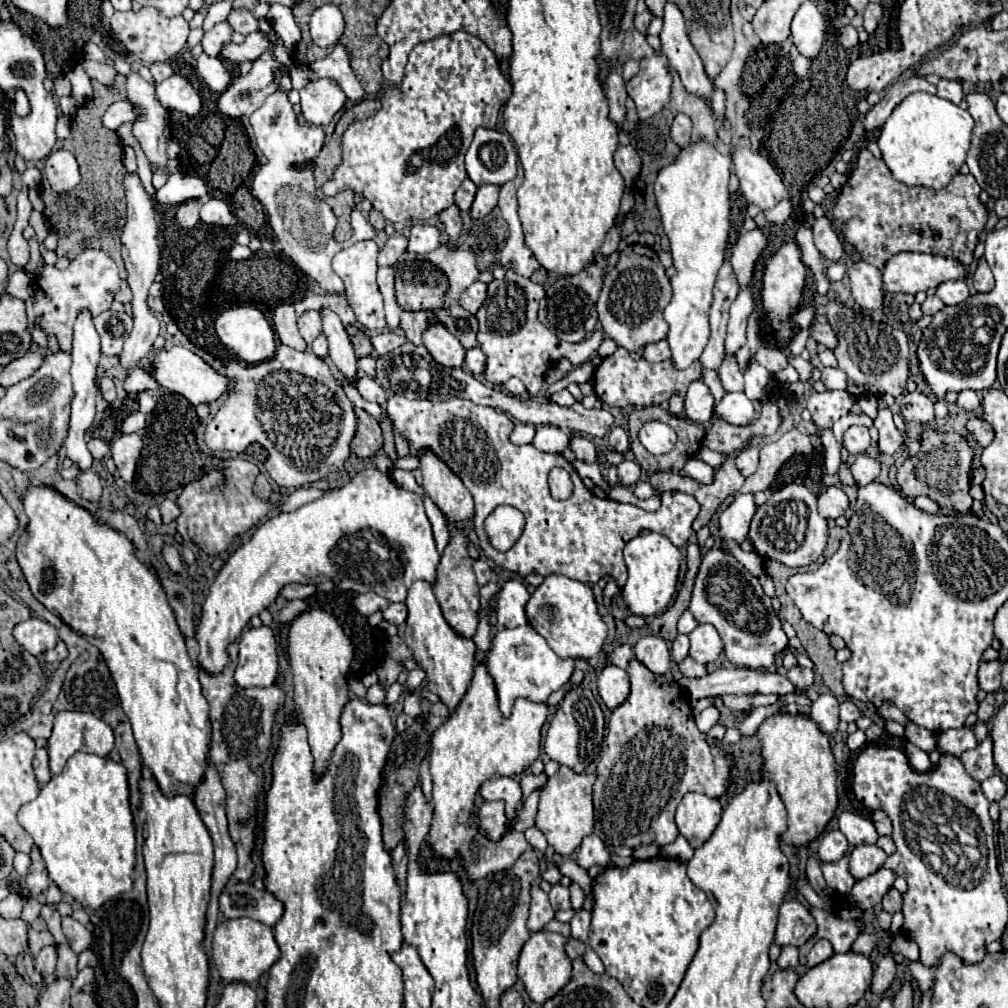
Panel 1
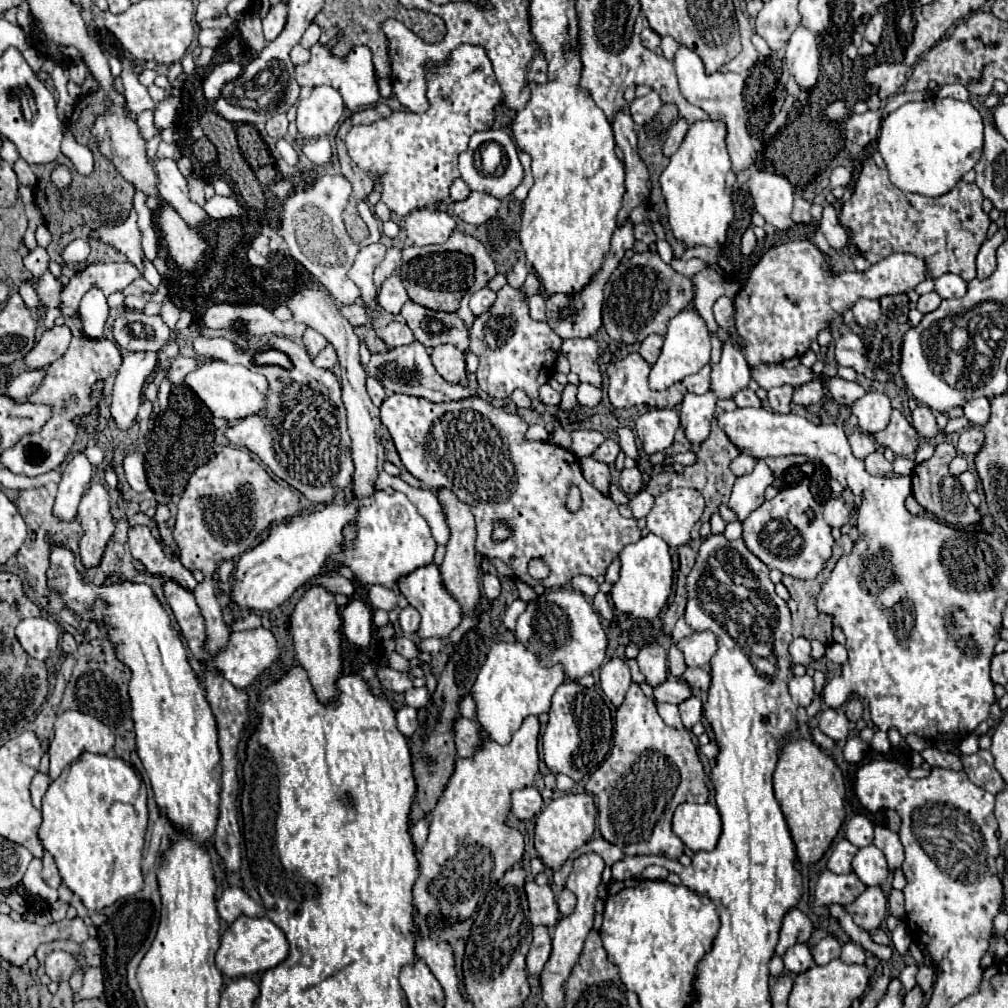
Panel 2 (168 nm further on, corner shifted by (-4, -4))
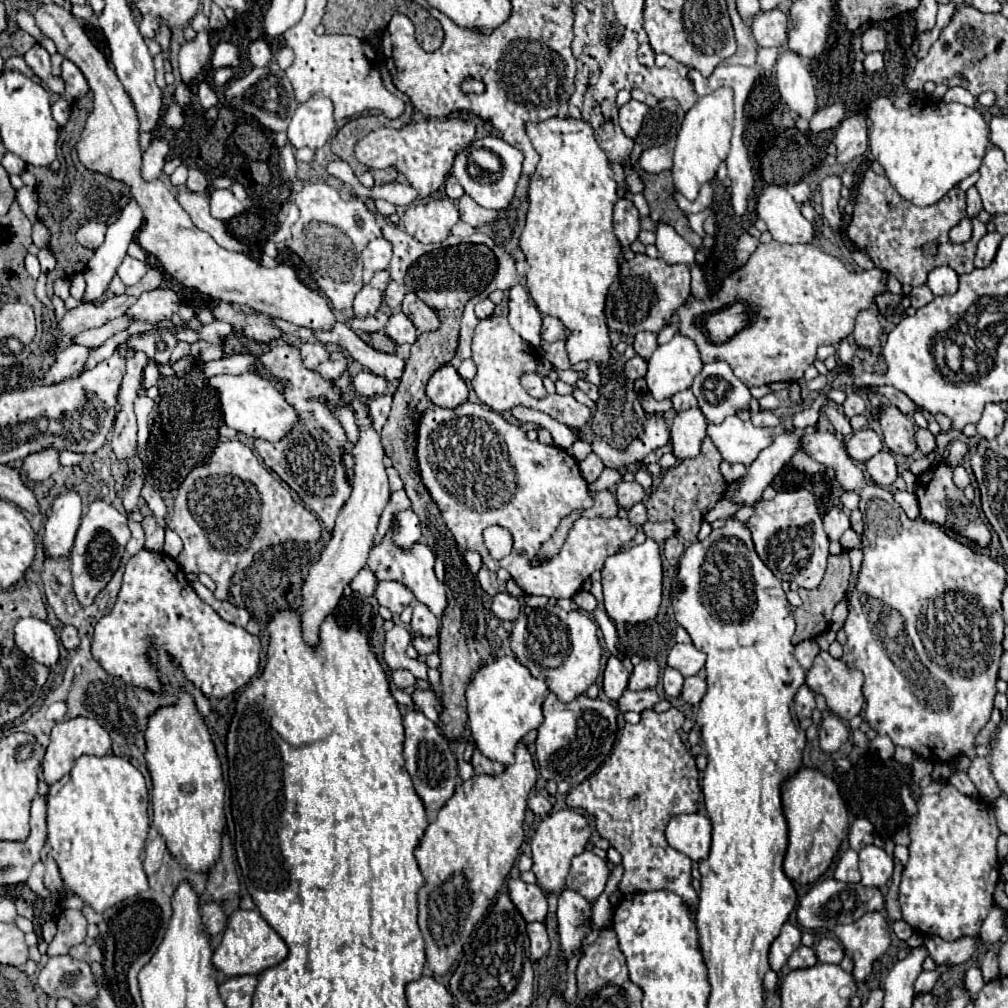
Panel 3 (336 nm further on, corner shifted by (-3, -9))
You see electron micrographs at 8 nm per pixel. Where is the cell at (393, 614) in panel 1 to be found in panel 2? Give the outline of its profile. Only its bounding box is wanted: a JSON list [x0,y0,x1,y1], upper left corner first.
[398,607,420,633]

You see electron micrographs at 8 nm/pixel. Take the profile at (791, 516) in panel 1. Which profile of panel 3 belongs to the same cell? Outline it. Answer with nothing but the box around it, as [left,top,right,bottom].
[747,488,829,590]

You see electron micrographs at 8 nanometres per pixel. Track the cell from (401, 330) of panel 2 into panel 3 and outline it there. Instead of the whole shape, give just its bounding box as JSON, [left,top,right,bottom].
[385,312,417,346]

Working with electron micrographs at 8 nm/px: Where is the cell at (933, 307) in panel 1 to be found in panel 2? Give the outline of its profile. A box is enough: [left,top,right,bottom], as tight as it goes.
[918,293,942,313]

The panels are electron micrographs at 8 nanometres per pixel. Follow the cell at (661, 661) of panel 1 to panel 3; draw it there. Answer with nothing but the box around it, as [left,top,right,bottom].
[627,660,659,690]

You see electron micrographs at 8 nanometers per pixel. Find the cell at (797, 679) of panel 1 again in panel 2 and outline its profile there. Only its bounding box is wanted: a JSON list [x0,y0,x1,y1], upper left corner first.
[790,675,816,707]

